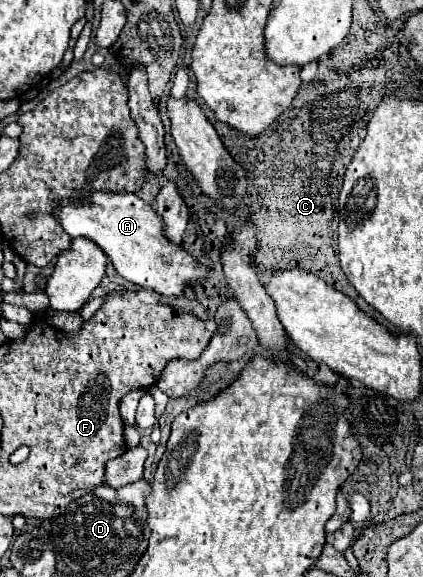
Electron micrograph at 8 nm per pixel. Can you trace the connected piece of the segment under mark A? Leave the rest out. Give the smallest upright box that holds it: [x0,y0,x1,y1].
[53,191,207,297]

